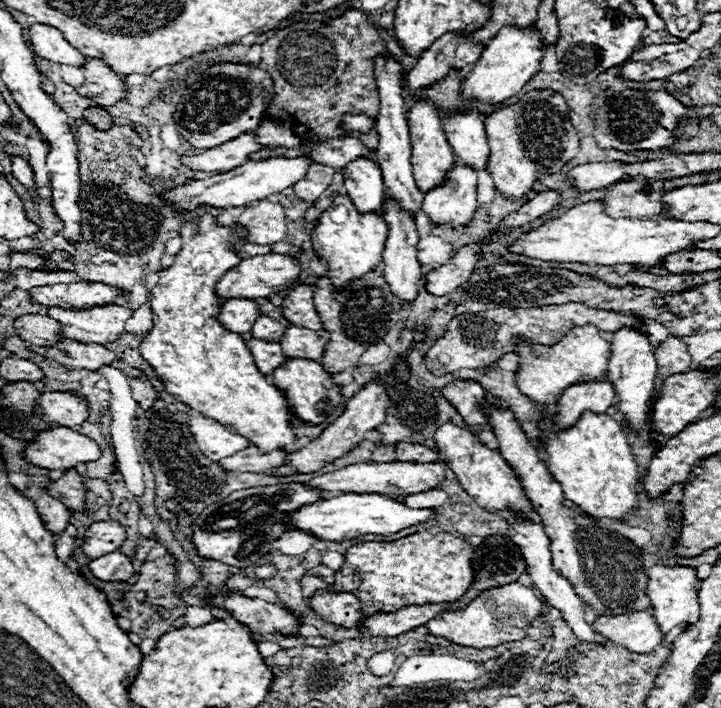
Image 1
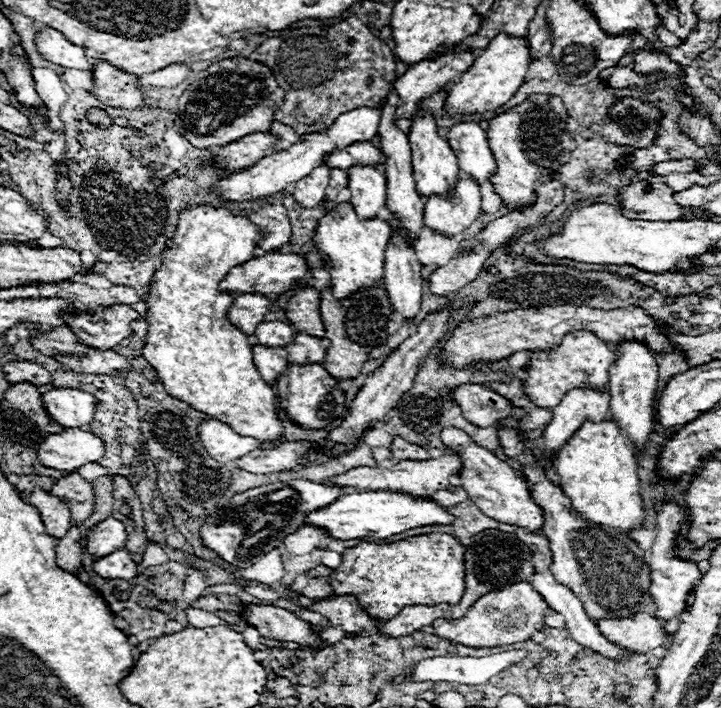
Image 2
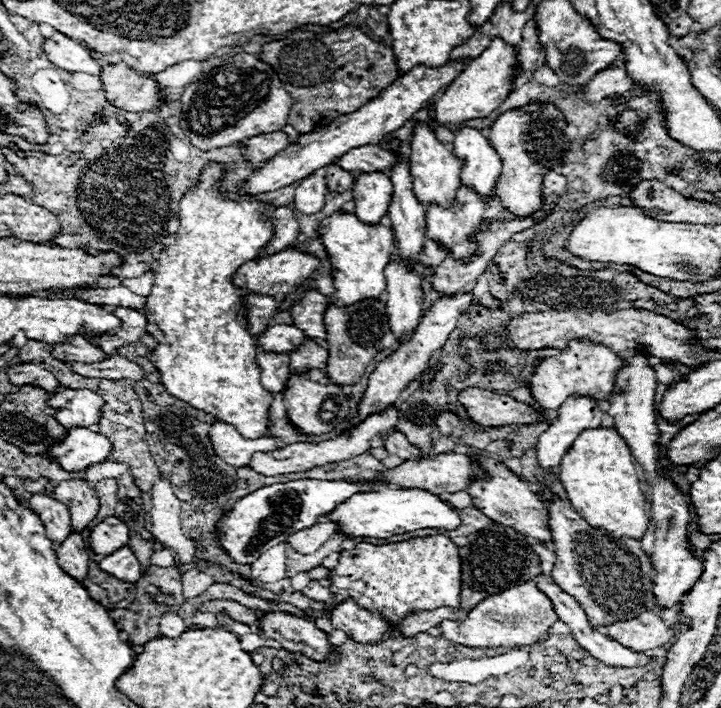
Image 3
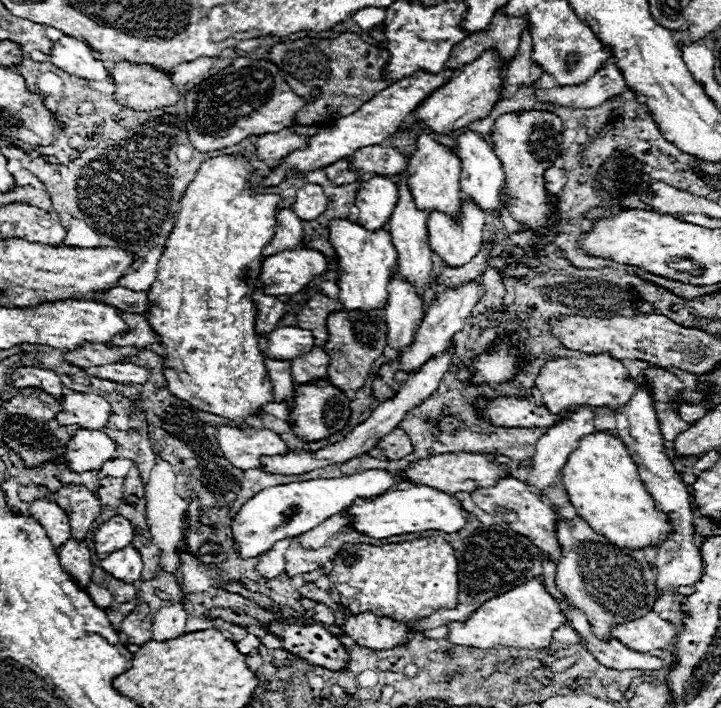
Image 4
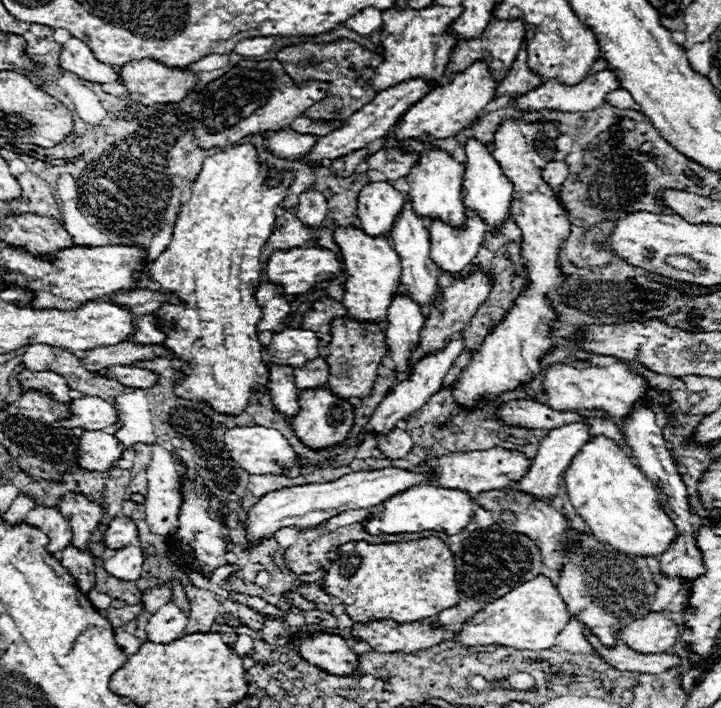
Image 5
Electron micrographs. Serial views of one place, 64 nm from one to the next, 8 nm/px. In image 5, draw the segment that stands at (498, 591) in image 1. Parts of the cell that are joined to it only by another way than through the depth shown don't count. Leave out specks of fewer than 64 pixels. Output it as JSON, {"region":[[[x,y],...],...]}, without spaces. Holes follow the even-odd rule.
{"region":[[[540,574],[538,578],[532,578],[496,602],[488,604],[484,610],[472,616],[472,620],[464,622],[456,634],[456,642],[462,642],[464,646],[510,646],[516,650],[548,650],[556,644],[556,636],[564,630],[564,626],[570,622],[570,612],[566,610],[566,604],[562,602],[560,594],[556,592],[556,584]]]}

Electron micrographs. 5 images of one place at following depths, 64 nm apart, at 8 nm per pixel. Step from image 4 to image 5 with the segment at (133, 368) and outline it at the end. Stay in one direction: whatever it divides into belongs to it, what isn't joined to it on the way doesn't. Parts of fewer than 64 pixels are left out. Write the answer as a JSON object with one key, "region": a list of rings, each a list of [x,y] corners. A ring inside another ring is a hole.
{"region":[[[110,366],[100,370],[100,374],[108,374],[128,388],[152,388],[154,384],[158,384],[158,374],[134,366]]]}

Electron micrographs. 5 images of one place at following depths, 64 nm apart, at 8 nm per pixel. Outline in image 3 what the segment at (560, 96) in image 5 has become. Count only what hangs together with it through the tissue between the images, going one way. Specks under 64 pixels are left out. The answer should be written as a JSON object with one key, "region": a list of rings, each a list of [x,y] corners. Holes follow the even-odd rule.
{"region":[[[612,64],[606,70],[602,70],[600,74],[596,74],[588,84],[586,84],[586,102],[596,104],[612,94],[622,94],[626,90],[632,90],[634,82],[628,78],[624,66]]]}

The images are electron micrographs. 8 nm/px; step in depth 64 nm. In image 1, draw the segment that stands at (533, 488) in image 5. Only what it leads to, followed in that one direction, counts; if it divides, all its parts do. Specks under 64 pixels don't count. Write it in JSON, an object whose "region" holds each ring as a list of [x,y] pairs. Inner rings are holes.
{"region":[[[608,380],[570,386],[558,406],[554,406],[554,422],[558,430],[566,430],[578,422],[584,410],[604,414],[614,404],[614,388]]]}

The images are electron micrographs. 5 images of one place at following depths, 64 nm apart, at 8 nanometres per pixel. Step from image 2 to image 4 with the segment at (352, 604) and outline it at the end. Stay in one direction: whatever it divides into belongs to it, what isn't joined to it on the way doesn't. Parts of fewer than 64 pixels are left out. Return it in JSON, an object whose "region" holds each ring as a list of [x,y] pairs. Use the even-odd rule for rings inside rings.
{"region":[[[498,524],[488,526],[488,528],[478,528],[474,530],[464,544],[456,550],[458,558],[458,578],[460,578],[460,602],[452,610],[438,610],[432,616],[420,618],[412,622],[414,632],[424,632],[436,626],[446,626],[448,622],[464,622],[476,612],[486,600],[496,598],[536,576],[542,574],[542,560],[540,560],[540,550],[522,534],[516,534],[512,530],[506,530]],[[346,608],[346,626],[344,632],[354,638],[360,646],[368,646],[372,650],[388,650],[398,644],[404,644],[410,640],[412,630],[408,624],[394,622],[390,618],[380,618],[376,614],[360,614],[352,616]]]}

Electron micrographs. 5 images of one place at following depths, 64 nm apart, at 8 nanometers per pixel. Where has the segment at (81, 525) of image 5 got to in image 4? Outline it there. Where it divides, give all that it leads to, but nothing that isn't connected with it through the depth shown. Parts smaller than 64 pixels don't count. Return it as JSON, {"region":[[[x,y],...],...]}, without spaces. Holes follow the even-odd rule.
{"region":[[[64,486],[56,494],[56,504],[64,506],[64,512],[70,518],[72,538],[82,542],[100,516],[100,502],[96,496],[84,486]]]}

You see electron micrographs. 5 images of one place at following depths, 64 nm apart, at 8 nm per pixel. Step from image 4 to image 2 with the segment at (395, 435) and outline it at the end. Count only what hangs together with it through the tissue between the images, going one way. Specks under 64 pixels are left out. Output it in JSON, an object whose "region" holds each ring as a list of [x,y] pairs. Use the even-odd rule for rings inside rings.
{"region":[[[392,438],[390,450],[392,450],[392,456],[398,460],[426,460],[426,458],[430,458],[430,454],[424,448],[414,446],[402,438]]]}

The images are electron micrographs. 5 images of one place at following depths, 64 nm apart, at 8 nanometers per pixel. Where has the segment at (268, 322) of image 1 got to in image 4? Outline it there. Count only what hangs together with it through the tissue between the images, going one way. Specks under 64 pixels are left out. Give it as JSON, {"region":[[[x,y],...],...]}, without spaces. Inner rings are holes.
{"region":[[[282,326],[268,334],[264,354],[268,358],[294,360],[314,348],[314,336],[310,330],[298,326]]]}

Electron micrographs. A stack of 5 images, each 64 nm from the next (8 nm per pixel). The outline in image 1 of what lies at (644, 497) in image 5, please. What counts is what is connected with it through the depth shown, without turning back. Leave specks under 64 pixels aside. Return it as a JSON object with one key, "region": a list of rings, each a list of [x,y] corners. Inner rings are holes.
{"region":[[[584,412],[570,430],[558,436],[550,432],[544,452],[548,456],[546,466],[560,482],[564,496],[580,506],[580,510],[590,518],[622,522],[628,514],[638,510],[636,460],[622,426],[612,416]]]}

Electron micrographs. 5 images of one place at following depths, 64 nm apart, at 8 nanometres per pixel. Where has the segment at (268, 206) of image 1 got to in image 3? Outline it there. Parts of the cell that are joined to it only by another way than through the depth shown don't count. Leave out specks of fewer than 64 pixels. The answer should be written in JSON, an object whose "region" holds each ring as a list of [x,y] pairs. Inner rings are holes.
{"region":[[[278,206],[272,210],[272,224],[274,224],[274,236],[270,244],[264,248],[266,254],[276,254],[286,248],[292,248],[296,238],[298,238],[298,220],[294,212],[288,206]]]}

